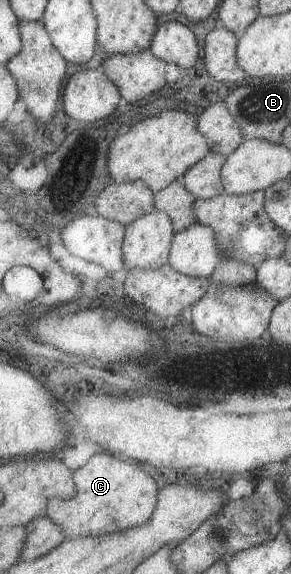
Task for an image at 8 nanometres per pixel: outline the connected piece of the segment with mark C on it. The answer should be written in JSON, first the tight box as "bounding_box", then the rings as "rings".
{"bounding_box":[47,453,158,537],"rings":[[[109,453],[95,455],[83,469],[74,473],[78,493],[72,499],[51,497],[47,516],[66,531],[66,537],[99,536],[145,526],[158,508],[157,481],[139,467],[121,461]]]}

